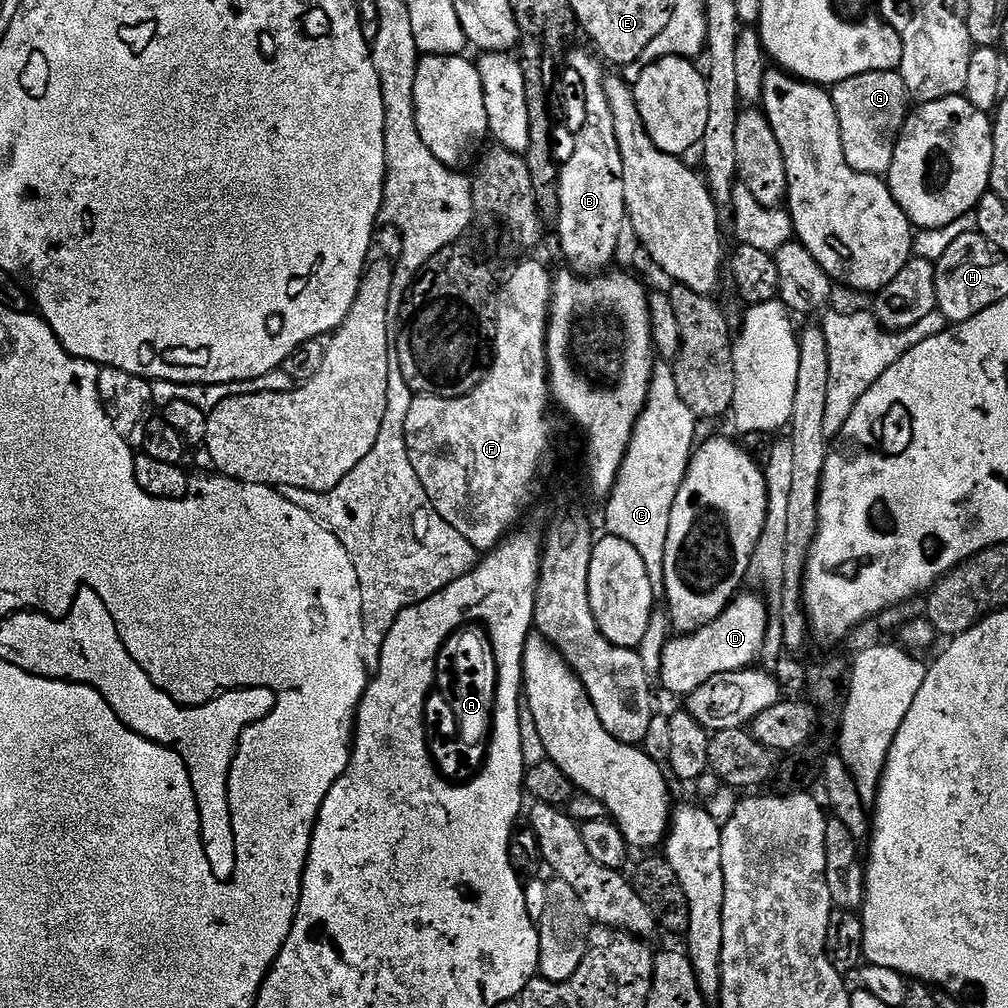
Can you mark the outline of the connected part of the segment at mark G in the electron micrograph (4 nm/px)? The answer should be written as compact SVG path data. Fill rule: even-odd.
M899 71L862 72L847 76L831 89L834 110L838 114L840 141L844 157L856 172L883 177L892 164L895 143L909 115L910 93Z

